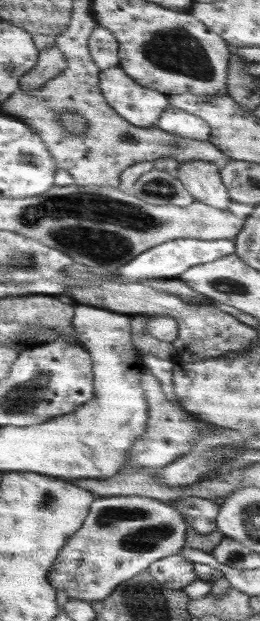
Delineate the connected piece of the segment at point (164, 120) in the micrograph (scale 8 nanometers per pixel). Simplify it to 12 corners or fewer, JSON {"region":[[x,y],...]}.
{"region":[[172,105],[155,126],[182,138],[208,140],[205,120]]}

